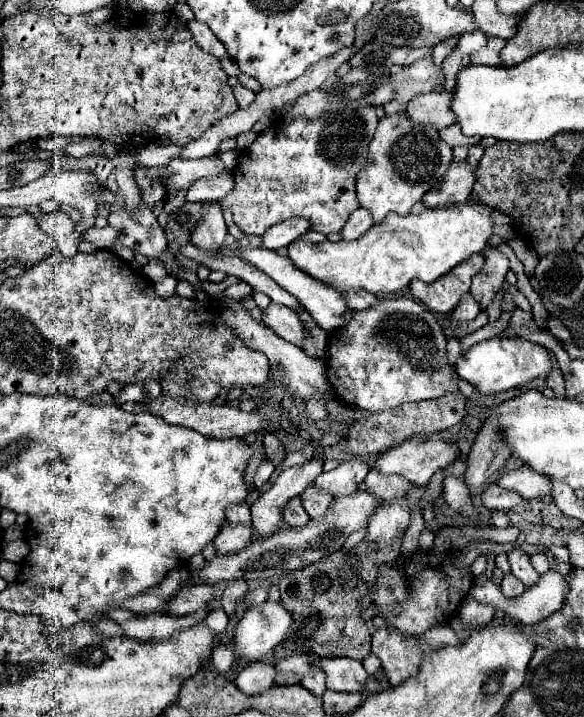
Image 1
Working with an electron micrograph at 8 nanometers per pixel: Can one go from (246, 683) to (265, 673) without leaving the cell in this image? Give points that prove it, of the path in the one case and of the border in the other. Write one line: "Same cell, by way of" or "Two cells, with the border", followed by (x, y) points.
Same cell, by way of (254, 673)

